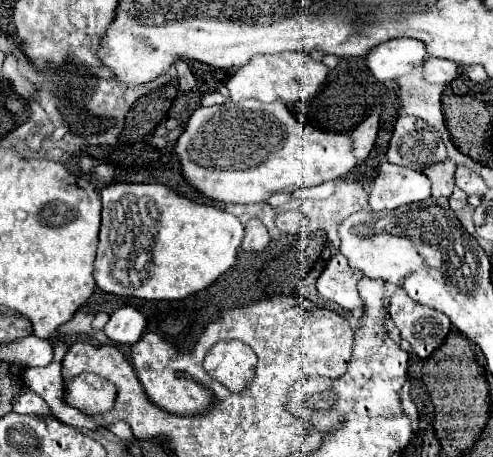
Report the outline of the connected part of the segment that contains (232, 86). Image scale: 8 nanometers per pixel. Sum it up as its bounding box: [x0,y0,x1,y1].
[226,53,328,103]

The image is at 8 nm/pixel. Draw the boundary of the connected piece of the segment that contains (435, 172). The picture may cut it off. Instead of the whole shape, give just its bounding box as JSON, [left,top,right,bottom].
[424,159,456,197]

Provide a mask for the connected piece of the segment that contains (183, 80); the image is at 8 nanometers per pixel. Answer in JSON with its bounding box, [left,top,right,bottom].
[176,61,196,91]

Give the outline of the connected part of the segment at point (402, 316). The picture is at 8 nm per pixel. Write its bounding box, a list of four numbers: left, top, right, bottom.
[388,289,450,359]

